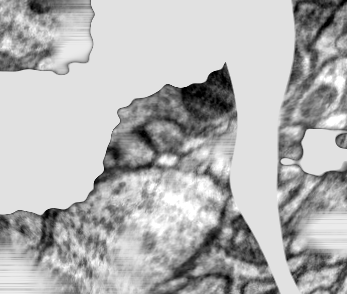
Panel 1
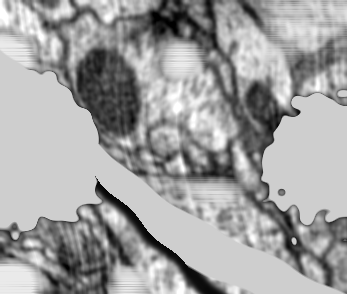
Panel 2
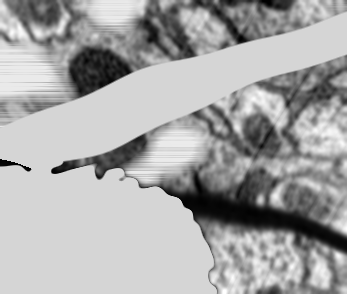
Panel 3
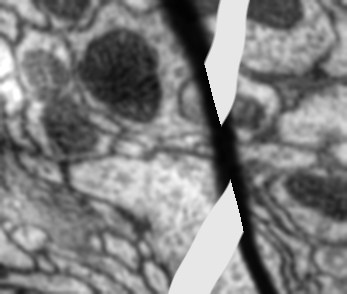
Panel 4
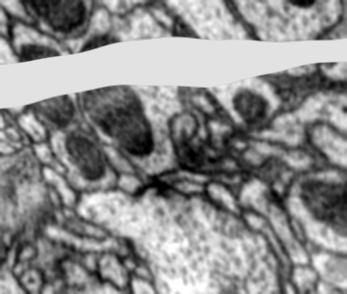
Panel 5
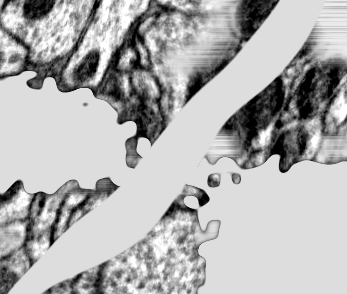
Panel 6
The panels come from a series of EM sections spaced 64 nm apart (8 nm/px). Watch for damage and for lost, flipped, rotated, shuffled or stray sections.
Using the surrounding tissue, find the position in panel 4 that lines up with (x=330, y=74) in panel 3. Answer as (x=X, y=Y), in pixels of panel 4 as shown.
(x=323, y=55)

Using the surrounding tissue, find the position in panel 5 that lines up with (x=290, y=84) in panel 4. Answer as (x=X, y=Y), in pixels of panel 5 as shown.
(x=296, y=81)

